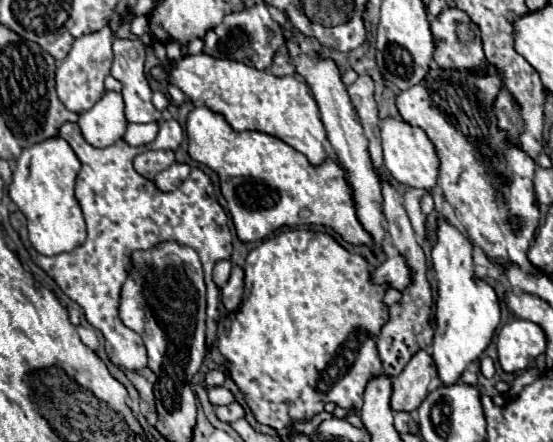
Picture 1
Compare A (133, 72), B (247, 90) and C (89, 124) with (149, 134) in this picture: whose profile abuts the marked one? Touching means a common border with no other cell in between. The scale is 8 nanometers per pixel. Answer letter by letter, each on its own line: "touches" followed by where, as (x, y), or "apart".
A: touches (143, 123)
B: apart
C: touches (125, 130)

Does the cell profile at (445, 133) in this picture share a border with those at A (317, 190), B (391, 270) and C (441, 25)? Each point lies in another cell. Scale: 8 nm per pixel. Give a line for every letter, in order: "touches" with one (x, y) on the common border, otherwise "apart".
A: apart
B: apart
C: touches (461, 71)

